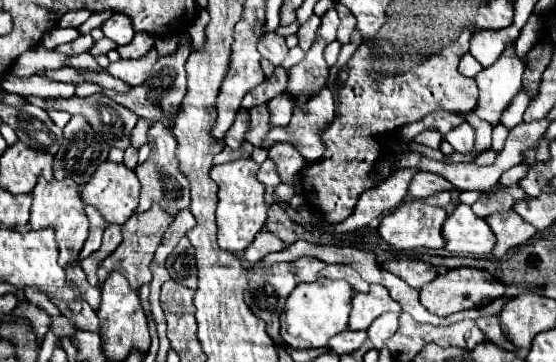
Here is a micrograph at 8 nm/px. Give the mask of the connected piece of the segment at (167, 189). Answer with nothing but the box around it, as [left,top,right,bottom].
[136,122,190,216]

